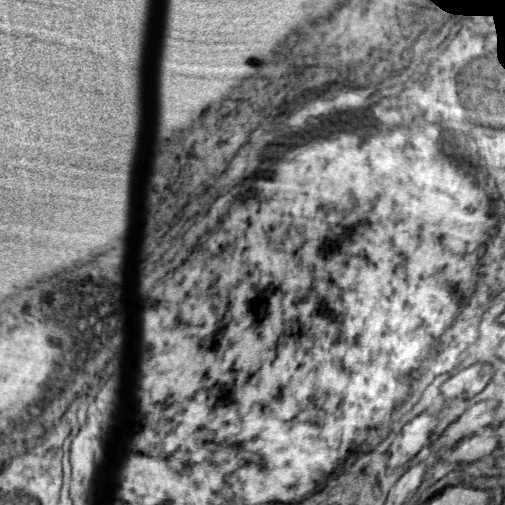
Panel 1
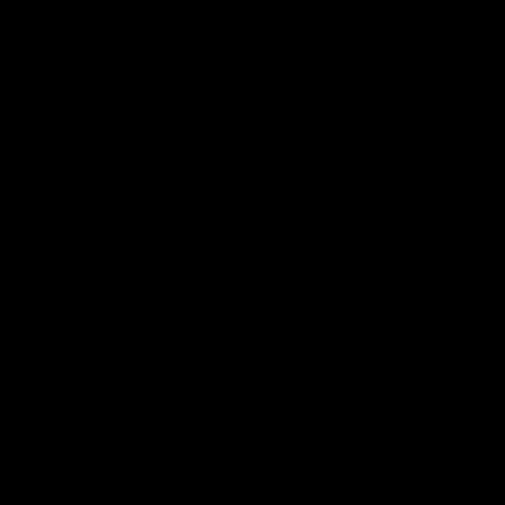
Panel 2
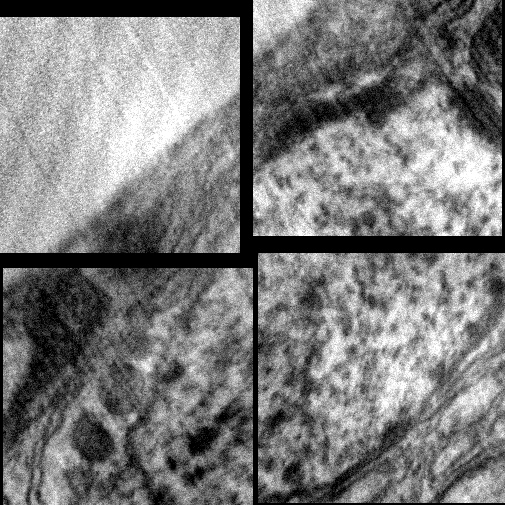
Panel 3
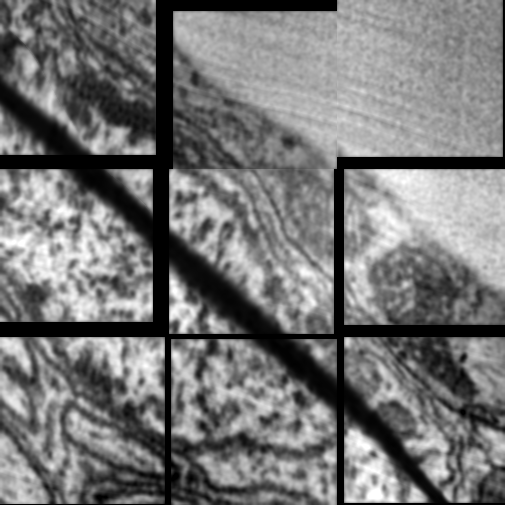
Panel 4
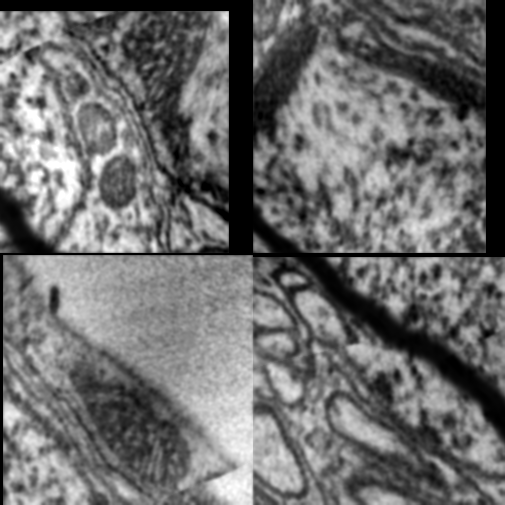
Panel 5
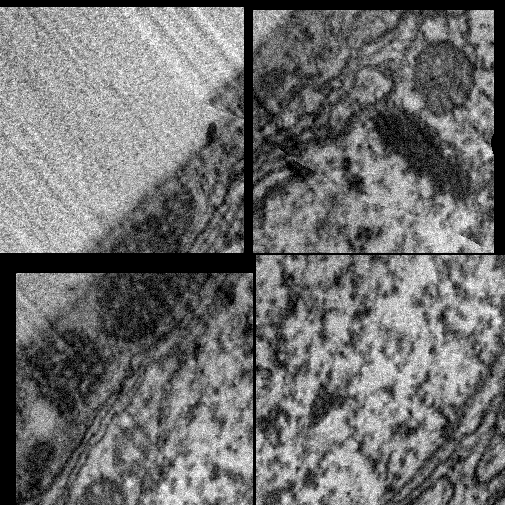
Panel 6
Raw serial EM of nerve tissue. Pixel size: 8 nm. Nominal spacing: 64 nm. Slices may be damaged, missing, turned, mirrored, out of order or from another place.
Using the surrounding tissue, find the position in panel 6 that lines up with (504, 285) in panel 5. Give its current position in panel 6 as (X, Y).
(265, 362)

